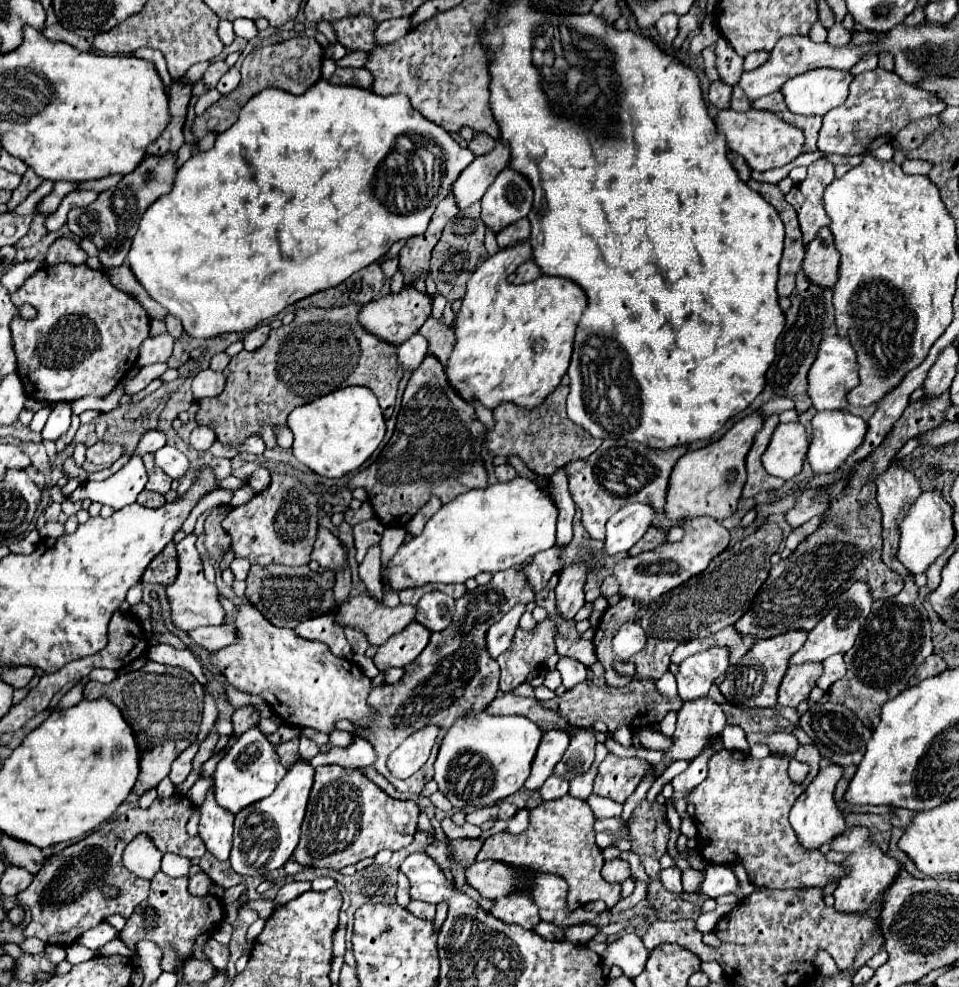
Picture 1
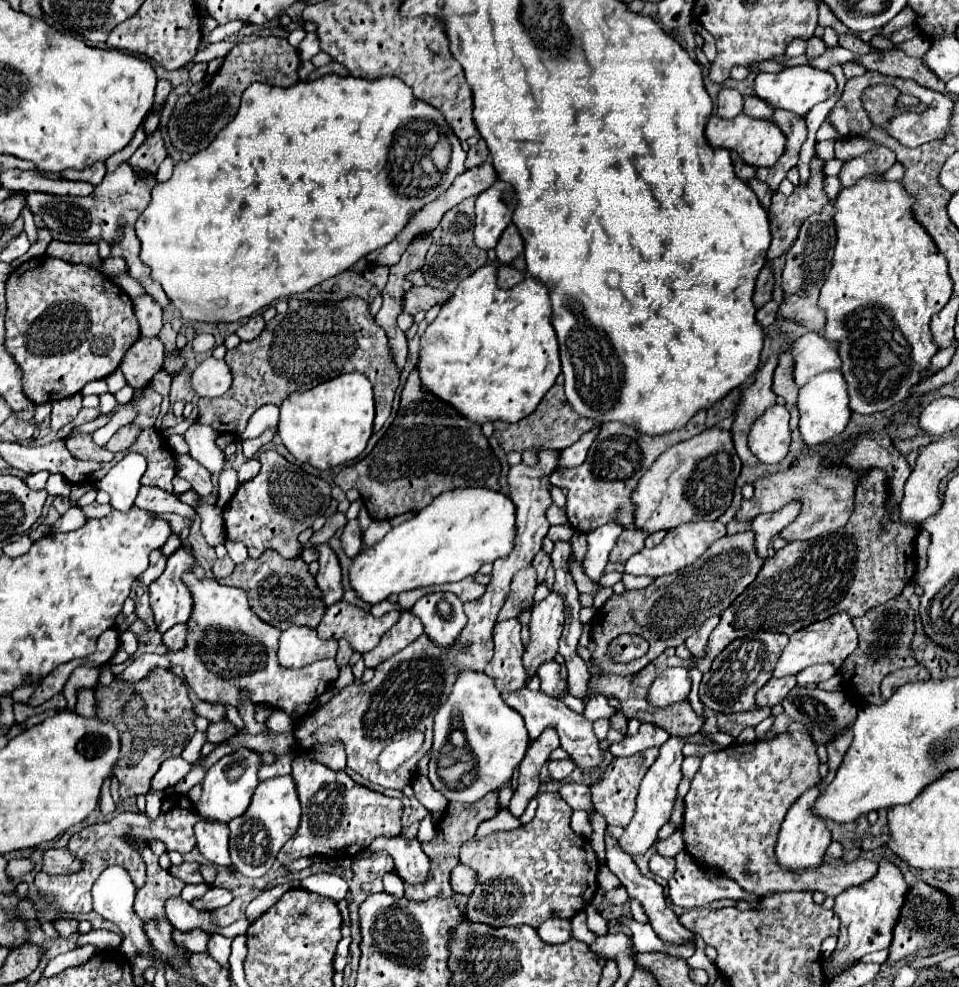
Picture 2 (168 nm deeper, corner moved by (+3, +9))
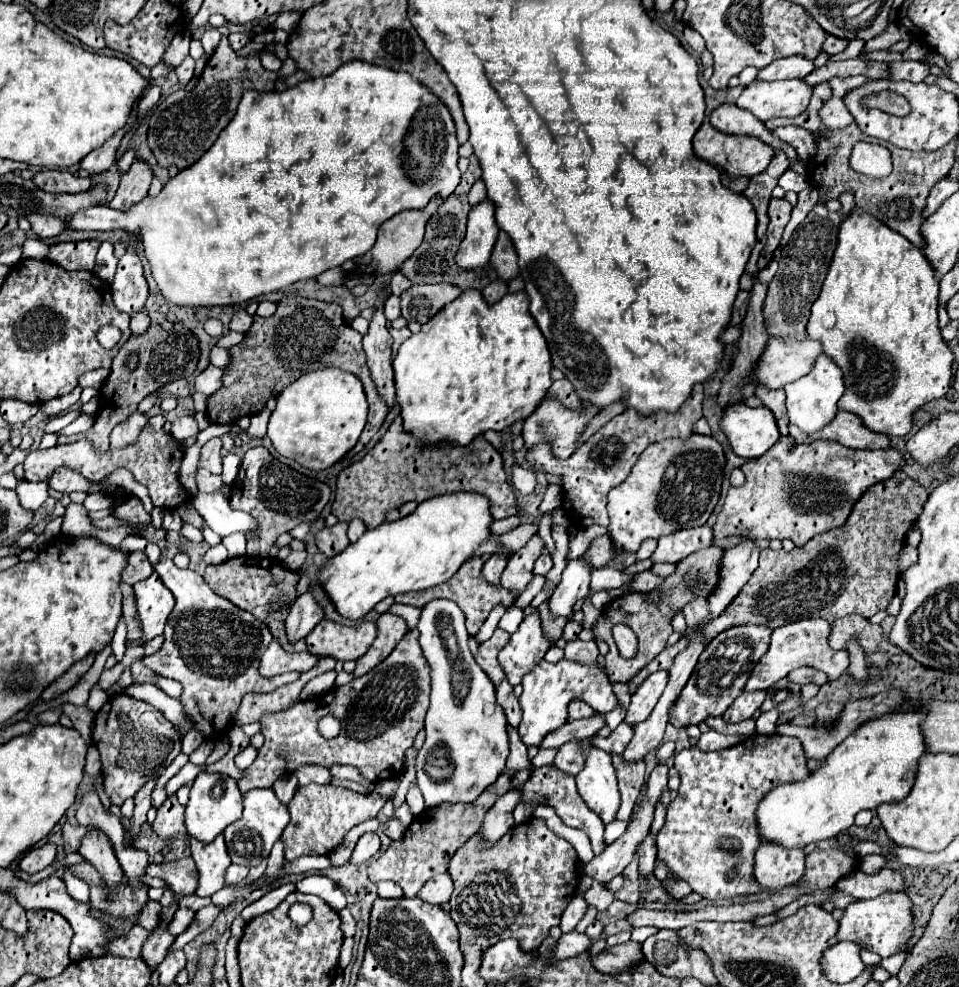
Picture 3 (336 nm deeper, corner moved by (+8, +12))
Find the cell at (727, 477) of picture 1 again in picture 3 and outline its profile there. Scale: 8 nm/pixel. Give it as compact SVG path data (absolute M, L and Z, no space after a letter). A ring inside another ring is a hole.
M694 433L688 439L664 439L660 443L650 445L640 455L638 463L634 465L634 469L626 477L626 481L622 481L622 485L614 487L608 493L608 515L610 515L608 535L612 537L616 549L622 553L630 553L630 551L636 553L640 543L648 537L658 539L658 537L668 535L678 529L704 525L720 499L724 467L726 467L724 447L714 437Z

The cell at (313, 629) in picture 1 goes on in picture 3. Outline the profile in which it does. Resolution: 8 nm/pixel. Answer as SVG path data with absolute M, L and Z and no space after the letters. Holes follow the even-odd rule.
M272 639L272 643L268 645L266 653L262 655L262 663L260 663L260 673L264 677L274 677L286 671L308 671L316 665L318 657L312 655L310 651L302 651L302 653L288 653L282 649L282 645L278 643L278 639Z

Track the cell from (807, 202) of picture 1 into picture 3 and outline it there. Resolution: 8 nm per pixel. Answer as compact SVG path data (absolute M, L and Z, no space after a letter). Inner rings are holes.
M770 199L768 205L768 217L770 217L770 225L768 225L768 243L762 251L762 255L766 257L766 261L772 259L776 247L780 245L784 227L790 221L790 213L792 213L792 205L786 199Z

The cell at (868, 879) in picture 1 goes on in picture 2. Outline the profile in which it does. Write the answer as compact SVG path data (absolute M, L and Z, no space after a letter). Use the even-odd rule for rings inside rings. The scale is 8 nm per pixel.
M881 860L879 872L875 878L835 896L835 914L839 914L841 918L841 930L837 936L837 948L831 954L831 962L849 964L869 952L889 948L893 938L893 928L899 920L899 912L907 892L909 892L909 886L905 884L899 868L893 866L889 860Z

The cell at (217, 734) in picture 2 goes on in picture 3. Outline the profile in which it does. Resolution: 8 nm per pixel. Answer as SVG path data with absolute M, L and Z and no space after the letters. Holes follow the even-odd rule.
M198 729L188 731L188 733L182 737L182 741L184 741L184 743L182 743L182 745L184 745L184 747L182 747L182 751L186 751L186 753L190 755L190 753L192 753L192 751L194 751L194 749L204 741L204 739L206 739L206 737L204 737Z

